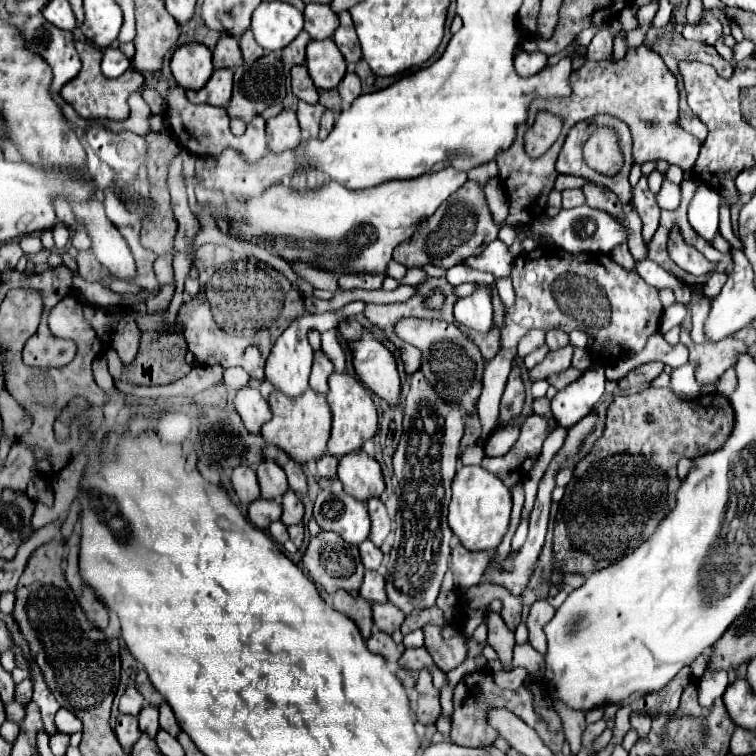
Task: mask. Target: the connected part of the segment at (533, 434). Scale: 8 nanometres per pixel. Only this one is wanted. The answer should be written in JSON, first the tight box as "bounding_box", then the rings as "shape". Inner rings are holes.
{"bounding_box":[482,415,554,489],"shape":[[[528,415],[520,423],[520,437],[512,445],[512,449],[502,457],[484,457],[482,467],[500,477],[508,489],[516,487],[522,477],[528,477],[528,473],[532,471],[534,463],[542,453],[542,443],[554,427],[554,419],[542,415]]]}

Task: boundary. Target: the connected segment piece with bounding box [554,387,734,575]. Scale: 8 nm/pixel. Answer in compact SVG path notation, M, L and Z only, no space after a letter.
M649 387L636 395L616 397L608 409L606 429L594 449L576 465L572 481L560 501L554 529L554 559L564 561L564 573L594 573L622 557L630 555L674 505L674 495L680 487L676 477L676 461L680 457L698 457L716 451L724 445L734 425L734 409L720 393L702 395L692 401L678 399L670 389Z

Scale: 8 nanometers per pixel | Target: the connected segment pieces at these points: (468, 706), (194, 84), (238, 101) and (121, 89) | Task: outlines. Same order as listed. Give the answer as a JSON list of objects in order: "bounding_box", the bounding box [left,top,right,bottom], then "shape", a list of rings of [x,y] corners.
[{"bounding_box":[450,671,566,754],"shape":[[[476,671],[476,673],[470,673],[470,675],[462,677],[454,699],[456,701],[454,701],[454,713],[452,713],[450,741],[456,743],[456,745],[468,745],[468,747],[488,747],[488,745],[492,745],[498,739],[498,735],[496,735],[496,729],[486,721],[488,709],[504,707],[504,709],[508,709],[508,711],[512,711],[514,715],[520,717],[532,729],[535,729],[536,733],[542,737],[542,741],[554,751],[554,754],[562,751],[564,741],[566,741],[564,729],[548,731],[548,725],[544,723],[544,719],[534,711],[534,705],[532,705],[534,695],[526,687],[518,687],[516,691],[502,689],[494,683],[494,677],[492,677],[490,671]]]},{"bounding_box":[170,43,214,89],"shape":[[[186,43],[174,51],[170,69],[180,87],[202,89],[214,71],[212,53],[206,45]]]},{"bounding_box":[226,53,286,123],"shape":[[[266,53],[252,65],[242,65],[242,67],[234,69],[234,93],[232,93],[232,99],[226,107],[226,111],[232,119],[238,117],[244,123],[250,123],[256,115],[266,111],[268,107],[282,103],[284,95],[286,95],[286,87],[284,87],[282,61],[276,57],[276,53]]]},{"bounding_box":[60,41,144,121],"shape":[[[76,41],[76,51],[82,59],[82,71],[62,87],[60,97],[66,103],[70,103],[74,107],[74,111],[84,119],[92,119],[92,121],[94,119],[110,119],[110,121],[128,119],[130,109],[128,109],[126,99],[130,93],[138,91],[144,85],[144,75],[136,69],[128,69],[124,75],[120,75],[116,79],[106,79],[100,71],[100,55],[102,55],[100,49],[96,49],[88,41]]]}]

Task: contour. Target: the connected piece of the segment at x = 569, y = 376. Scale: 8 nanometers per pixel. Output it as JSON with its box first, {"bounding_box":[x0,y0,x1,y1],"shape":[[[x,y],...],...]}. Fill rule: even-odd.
{"bounding_box":[548,369,580,385],"shape":[[[568,369],[568,371],[562,371],[562,373],[558,373],[558,375],[550,375],[550,377],[548,377],[548,383],[550,383],[550,385],[552,385],[552,383],[572,383],[576,377],[580,377],[580,371]]]}

